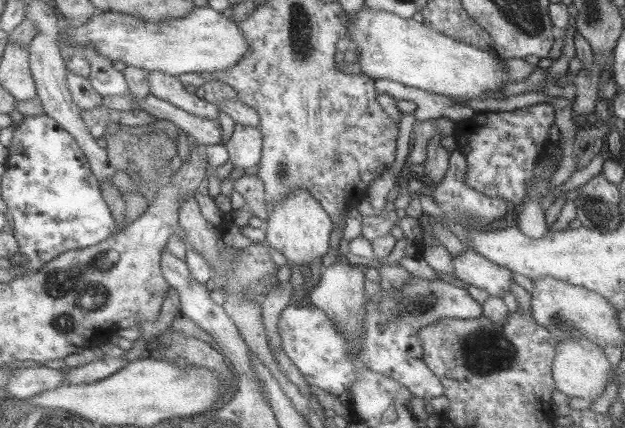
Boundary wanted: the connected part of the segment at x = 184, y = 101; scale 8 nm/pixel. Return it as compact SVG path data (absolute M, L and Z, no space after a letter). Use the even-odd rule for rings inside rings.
M150 71L149 84L153 96L167 100L175 106L201 118L219 118L221 111L218 103L212 104L185 90L185 85L178 76L161 71Z

